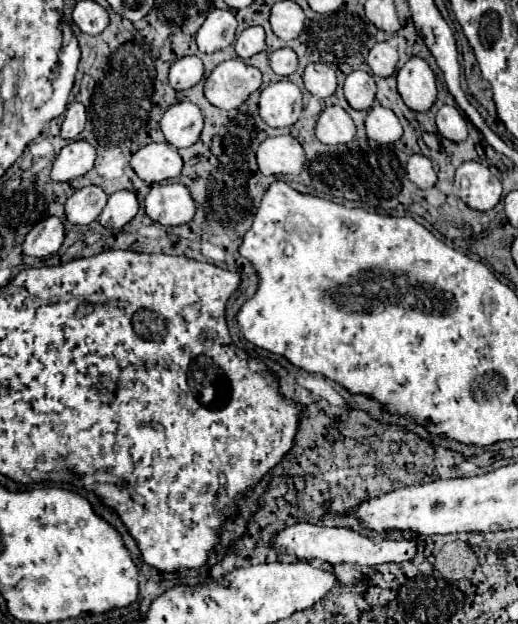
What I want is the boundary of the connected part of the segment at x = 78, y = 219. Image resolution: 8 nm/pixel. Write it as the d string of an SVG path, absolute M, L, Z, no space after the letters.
M90 185L90 187L78 189L66 201L66 217L74 225L88 225L98 219L106 203L108 203L108 195L100 187Z

